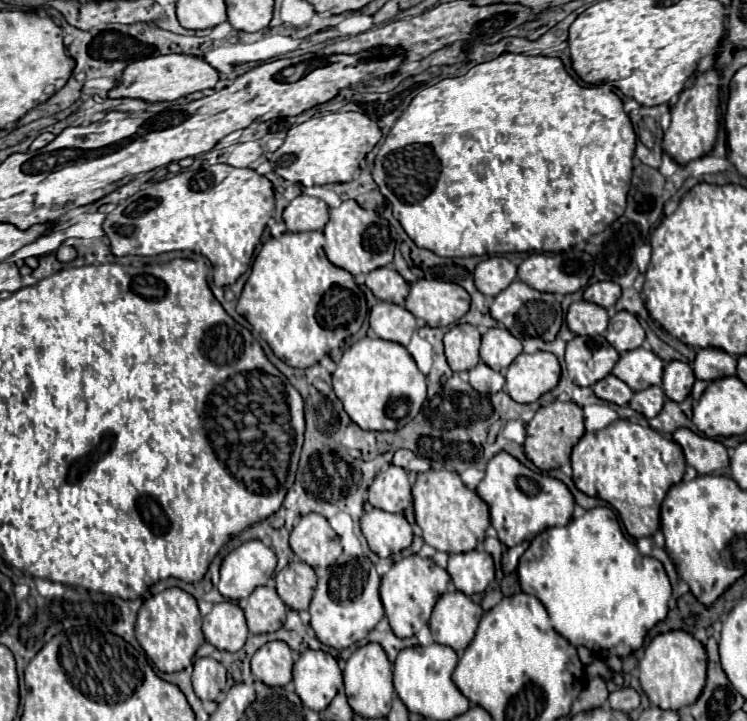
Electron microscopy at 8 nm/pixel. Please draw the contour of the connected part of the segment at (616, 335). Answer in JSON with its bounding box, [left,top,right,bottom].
[606,311,644,353]

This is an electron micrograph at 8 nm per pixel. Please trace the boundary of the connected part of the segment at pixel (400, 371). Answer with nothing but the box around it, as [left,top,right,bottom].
[332,337,426,431]

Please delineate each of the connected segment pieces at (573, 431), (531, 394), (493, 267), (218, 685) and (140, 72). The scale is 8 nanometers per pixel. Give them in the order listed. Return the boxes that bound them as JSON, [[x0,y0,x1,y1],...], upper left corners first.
[[524,401,584,471],[506,351,560,403],[474,257,518,297],[192,657,226,701],[108,53,220,103]]

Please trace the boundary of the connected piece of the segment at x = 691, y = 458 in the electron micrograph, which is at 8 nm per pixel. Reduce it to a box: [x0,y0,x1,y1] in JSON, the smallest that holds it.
[672,429,730,475]

